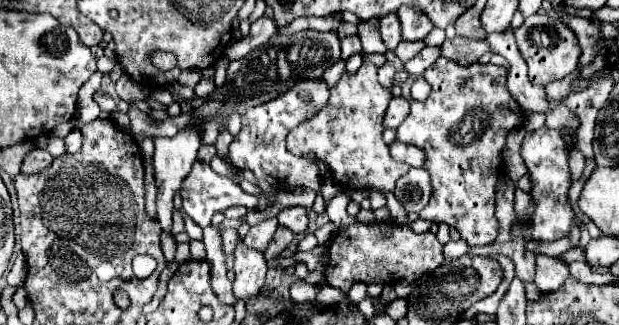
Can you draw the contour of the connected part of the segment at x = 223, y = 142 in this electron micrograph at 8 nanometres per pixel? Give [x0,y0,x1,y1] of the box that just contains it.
[215,127,233,157]

